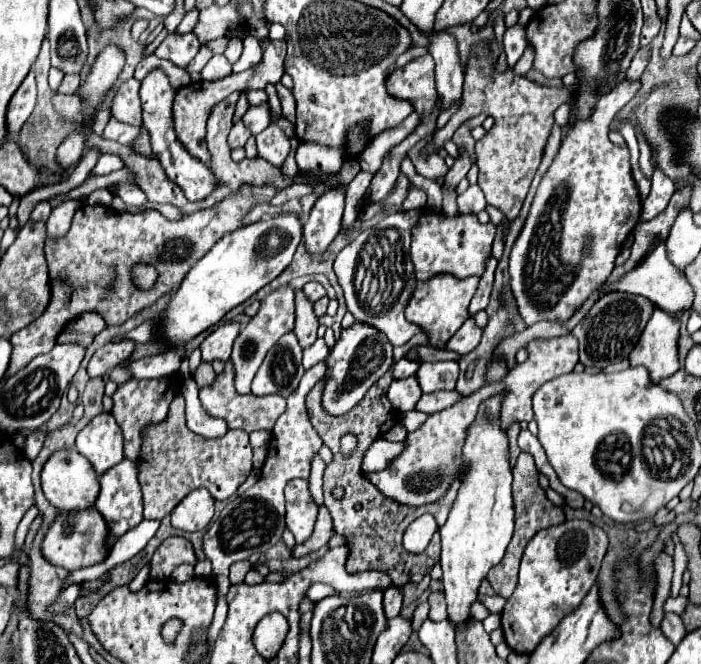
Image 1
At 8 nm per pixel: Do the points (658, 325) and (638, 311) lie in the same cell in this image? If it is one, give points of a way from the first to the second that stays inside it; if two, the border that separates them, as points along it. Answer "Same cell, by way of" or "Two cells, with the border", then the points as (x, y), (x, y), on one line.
Two cells, with the border (628, 358), (631, 350), (637, 345), (649, 318), (651, 318), (652, 311), (656, 307)

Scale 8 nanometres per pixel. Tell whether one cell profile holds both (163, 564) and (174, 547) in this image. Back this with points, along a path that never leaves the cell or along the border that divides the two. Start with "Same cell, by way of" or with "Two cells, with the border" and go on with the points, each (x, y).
Same cell, by way of (170, 558)

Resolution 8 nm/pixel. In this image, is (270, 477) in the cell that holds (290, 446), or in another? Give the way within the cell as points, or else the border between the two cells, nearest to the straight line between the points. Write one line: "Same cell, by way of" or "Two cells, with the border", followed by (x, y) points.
Same cell, by way of (284, 462)

